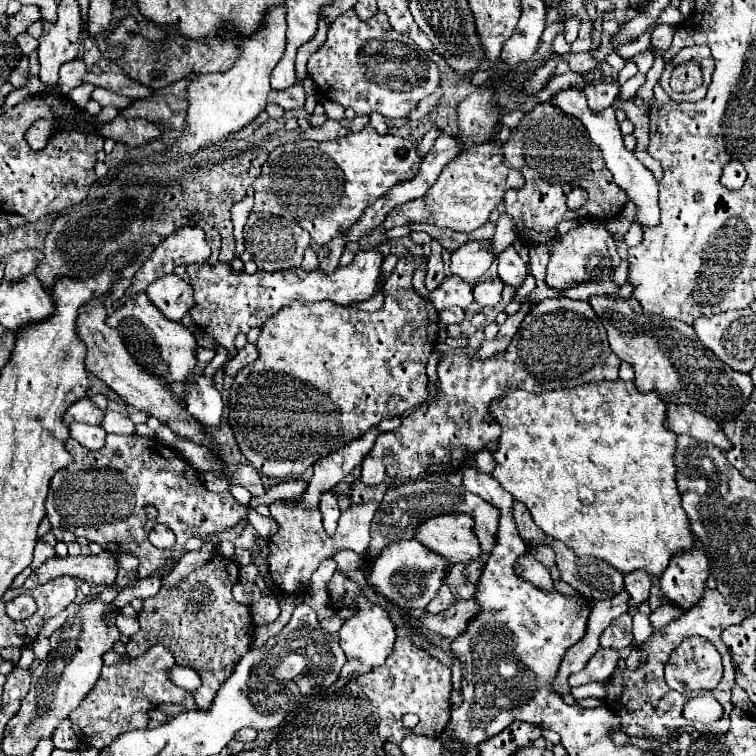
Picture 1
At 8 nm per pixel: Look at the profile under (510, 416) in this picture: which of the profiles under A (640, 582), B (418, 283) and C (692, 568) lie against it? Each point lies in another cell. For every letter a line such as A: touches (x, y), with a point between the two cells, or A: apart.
A: touches (640, 569)
B: apart
C: touches (673, 556)

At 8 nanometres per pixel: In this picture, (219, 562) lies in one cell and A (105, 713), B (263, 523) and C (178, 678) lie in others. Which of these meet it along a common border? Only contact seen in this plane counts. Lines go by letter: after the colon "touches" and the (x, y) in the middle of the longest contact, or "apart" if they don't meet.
A: touches (152, 645)
B: apart
C: touches (197, 671)

